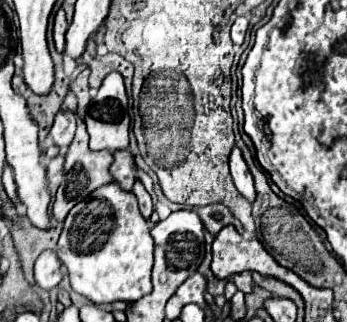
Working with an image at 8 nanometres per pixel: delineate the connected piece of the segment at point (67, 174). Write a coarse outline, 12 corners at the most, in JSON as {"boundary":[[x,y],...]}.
{"boundary":[[68,91],[62,111],[73,111],[75,136],[67,151],[53,217],[63,221],[75,203],[113,181],[111,151],[88,147],[77,99]]}

